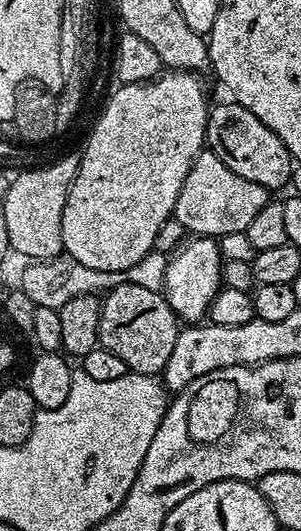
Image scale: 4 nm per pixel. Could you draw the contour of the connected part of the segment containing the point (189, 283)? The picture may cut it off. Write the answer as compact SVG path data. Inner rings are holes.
M195 237L170 254L161 292L180 322L199 323L208 316L208 309L225 281L223 268L225 262L214 237Z

